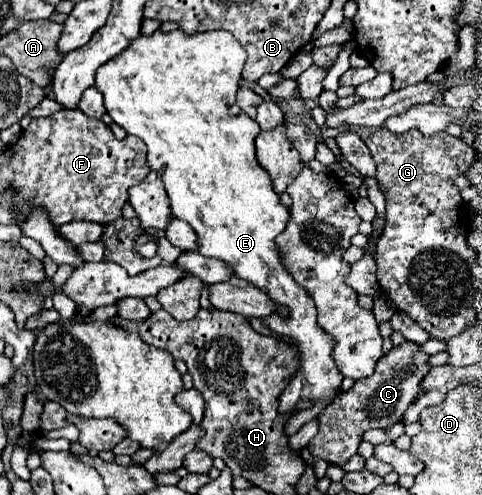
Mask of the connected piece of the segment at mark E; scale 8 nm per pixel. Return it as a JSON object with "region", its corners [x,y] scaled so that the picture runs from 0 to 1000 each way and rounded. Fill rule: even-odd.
{"region":[[[324,61],[315,73],[290,73],[282,77],[249,113],[224,121],[203,145],[199,145],[199,178],[216,190],[216,214],[224,222],[224,230],[232,234],[232,242],[241,251],[249,251],[266,271],[274,275],[286,275],[290,283],[303,287],[307,295],[307,331],[315,343],[336,343],[336,364],[340,364],[340,376],[344,376],[344,388],[349,388],[349,400],[353,400],[353,416],[357,416],[357,432],[369,436],[373,444],[390,448],[407,477],[411,477],[411,509],[427,521],[452,521],[469,533],[477,533],[477,545],[494,558],[494,562],[506,562],[515,566],[519,574],[527,574],[531,582],[548,582],[552,594],[560,598],[560,606],[568,606],[568,614],[585,618],[598,626],[598,638],[577,638],[577,630],[568,630],[568,638],[556,638],[556,642],[544,642],[548,655],[577,679],[598,679],[598,683],[610,683],[610,703],[618,707],[618,719],[622,719],[622,739],[614,747],[614,756],[602,764],[598,780],[589,784],[585,800],[581,800],[581,836],[610,836],[618,828],[618,816],[627,808],[647,808],[651,816],[664,812],[664,808],[685,808],[693,804],[701,792],[705,792],[705,780],[710,780],[710,756],[701,752],[697,735],[693,735],[693,723],[689,723],[689,699],[693,699],[693,687],[685,675],[676,675],[660,651],[656,651],[656,622],[651,622],[651,606],[639,598],[639,590],[618,578],[618,570],[610,566],[610,558],[602,558],[602,549],[593,545],[593,537],[585,533],[585,513],[581,513],[581,501],[577,493],[568,489],[577,473],[589,469],[598,444],[602,444],[602,424],[593,416],[585,416],[577,392],[568,388],[568,376],[564,376],[564,364],[560,364],[560,352],[548,347],[548,339],[535,331],[531,323],[531,299],[527,299],[527,279],[539,263],[535,246],[523,242],[519,234],[510,234],[494,210],[490,210],[490,182],[498,174],[498,145],[506,137],[506,125],[510,125],[510,101],[502,97],[502,89],[494,89],[494,81],[469,65],[469,61],[444,61],[444,65],[419,65],[419,69],[402,69],[402,73],[390,73],[373,61],[361,61],[361,65],[349,65],[340,69],[336,61]]]}

